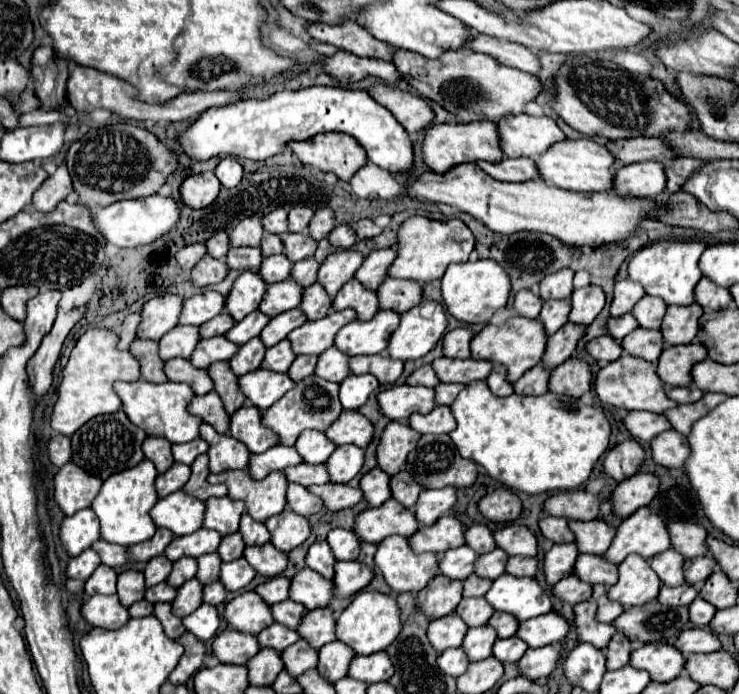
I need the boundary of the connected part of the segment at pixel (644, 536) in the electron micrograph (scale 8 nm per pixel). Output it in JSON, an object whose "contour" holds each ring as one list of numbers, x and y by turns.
{"contour":[[641,507,631,517,623,519,617,527,617,535,611,547,605,551,605,559,611,563,621,563,629,553,639,553,645,559,655,557,671,547,671,539,659,511,651,507]]}

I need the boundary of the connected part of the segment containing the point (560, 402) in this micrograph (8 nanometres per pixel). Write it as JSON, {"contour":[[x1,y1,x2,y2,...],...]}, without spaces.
{"contour":[[485,381,469,383,451,405,457,429,449,433,459,455,471,459,509,489,529,495,577,489,609,445,611,425,601,407,547,391,539,397,495,397]]}

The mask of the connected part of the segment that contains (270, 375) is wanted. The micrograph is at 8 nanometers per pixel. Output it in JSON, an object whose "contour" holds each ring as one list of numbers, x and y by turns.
{"contour":[[255,369,247,375,241,375,241,391,245,397,259,407,261,411,269,409,273,403,277,403,289,389,293,389,295,381,289,379,287,373,275,373,275,371,265,371]]}

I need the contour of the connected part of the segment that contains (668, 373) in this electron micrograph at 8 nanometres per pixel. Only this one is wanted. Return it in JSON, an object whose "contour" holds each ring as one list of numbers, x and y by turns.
{"contour":[[699,341,689,345,667,347,659,357,657,373,669,387,689,387,693,383,691,367,707,357,705,345]]}

